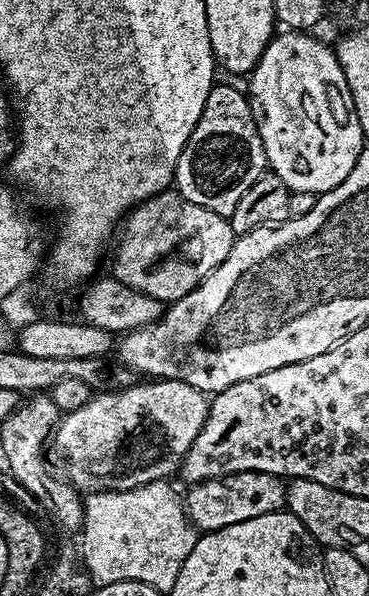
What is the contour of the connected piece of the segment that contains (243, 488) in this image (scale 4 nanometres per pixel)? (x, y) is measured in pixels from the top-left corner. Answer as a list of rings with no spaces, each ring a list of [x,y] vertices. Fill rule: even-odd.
[[[248,471],[235,473],[222,479],[212,479],[192,484],[183,495],[185,514],[198,532],[218,531],[227,525],[239,525],[239,521],[251,521],[251,517],[263,517],[285,507],[286,480],[279,475]]]

